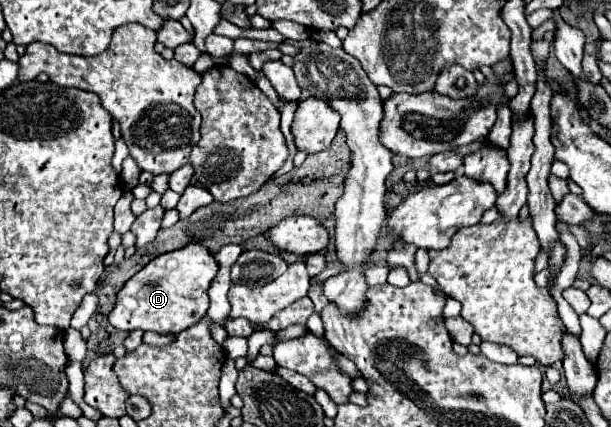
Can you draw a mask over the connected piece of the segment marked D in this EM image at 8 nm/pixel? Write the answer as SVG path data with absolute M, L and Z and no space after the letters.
M191 242L181 250L161 254L129 278L121 292L117 292L115 308L107 314L109 324L123 332L139 328L159 334L179 334L205 316L209 308L207 290L217 270L219 266L215 258L203 248L203 244Z

